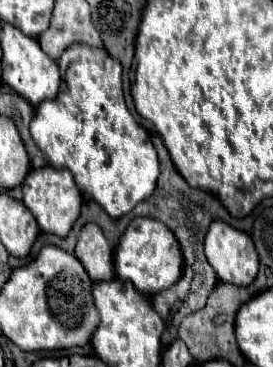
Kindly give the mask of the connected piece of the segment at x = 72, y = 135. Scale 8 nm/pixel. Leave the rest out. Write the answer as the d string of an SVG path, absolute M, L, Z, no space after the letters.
M74 43L62 53L58 65L66 89L64 93L58 93L56 101L44 101L38 105L30 123L30 133L52 167L68 169L84 195L100 203L112 219L120 219L154 193L160 175L156 149L148 131L140 127L126 109L122 95L122 65L116 59L112 59L104 49L92 49L88 45Z

